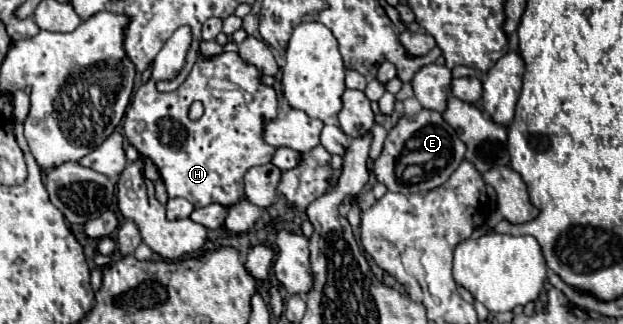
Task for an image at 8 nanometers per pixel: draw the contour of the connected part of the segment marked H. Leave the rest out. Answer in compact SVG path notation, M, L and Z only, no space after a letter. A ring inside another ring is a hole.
M221 53L213 59L205 59L203 55L193 65L193 71L189 73L187 81L171 93L159 93L155 89L153 79L139 87L129 109L125 111L125 135L129 143L145 157L149 157L167 187L169 197L185 197L195 207L207 207L211 203L219 203L223 207L233 207L233 203L239 203L245 197L243 191L243 177L249 167L269 163L275 147L267 145L263 139L263 125L269 119L277 117L277 93L273 87L267 87L261 83L261 73L245 63L239 53ZM193 101L201 101L205 107L205 113L201 119L191 121L189 119L189 105Z

